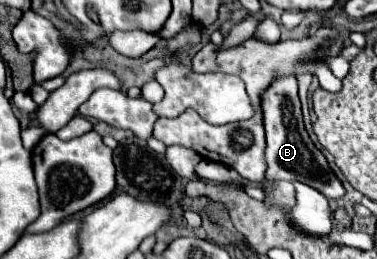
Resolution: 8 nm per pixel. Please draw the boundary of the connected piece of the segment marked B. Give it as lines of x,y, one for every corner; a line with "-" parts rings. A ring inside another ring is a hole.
282,76
276,82
272,82
264,94
262,94
262,114
264,114
264,130
266,130
266,180
298,180
304,182
318,192
322,192
326,198
340,198
344,196
344,188
340,180
332,174
326,158
322,152
312,144
308,132
304,130
302,122
302,110
298,100
298,80
294,76

